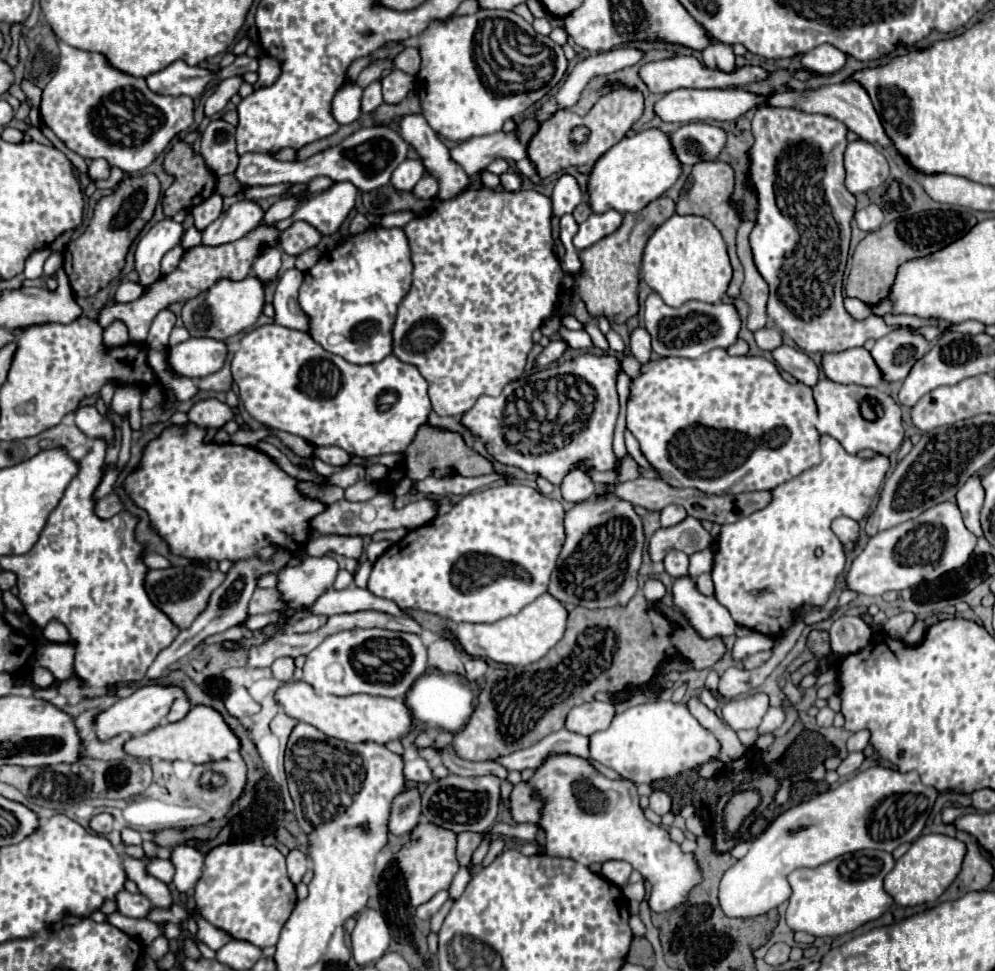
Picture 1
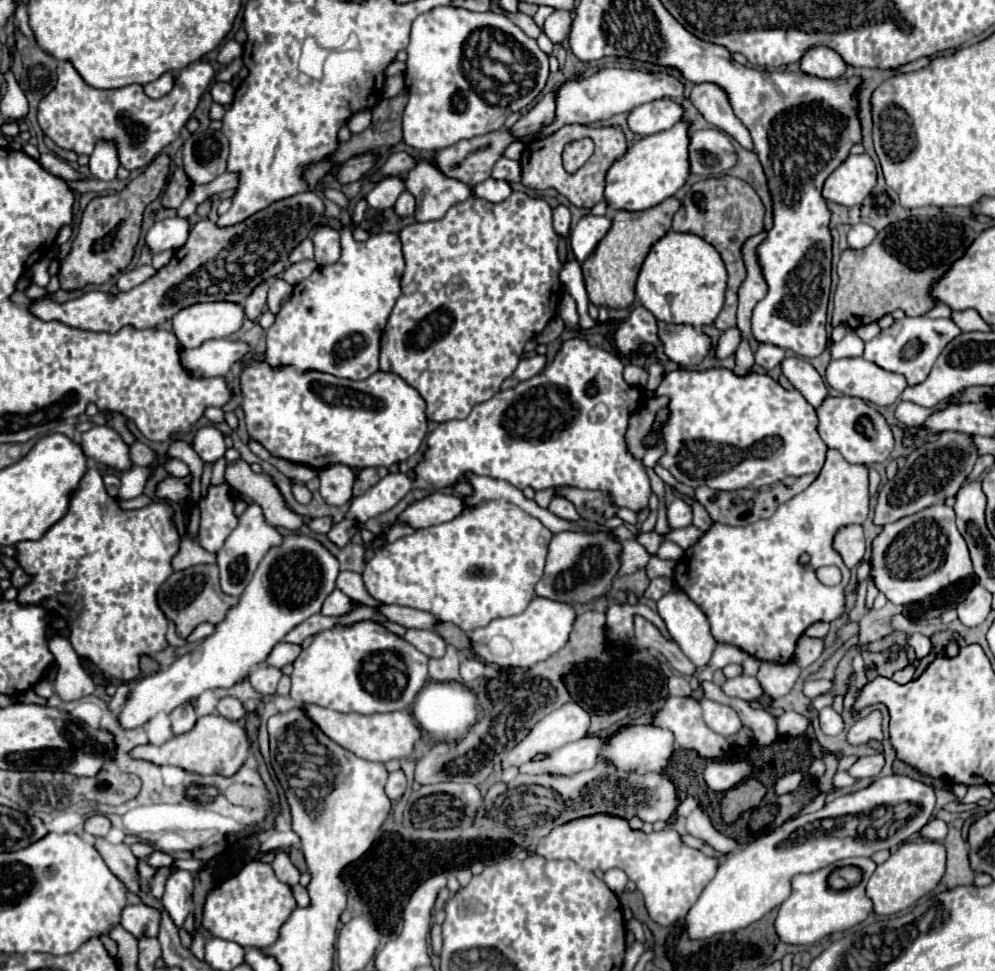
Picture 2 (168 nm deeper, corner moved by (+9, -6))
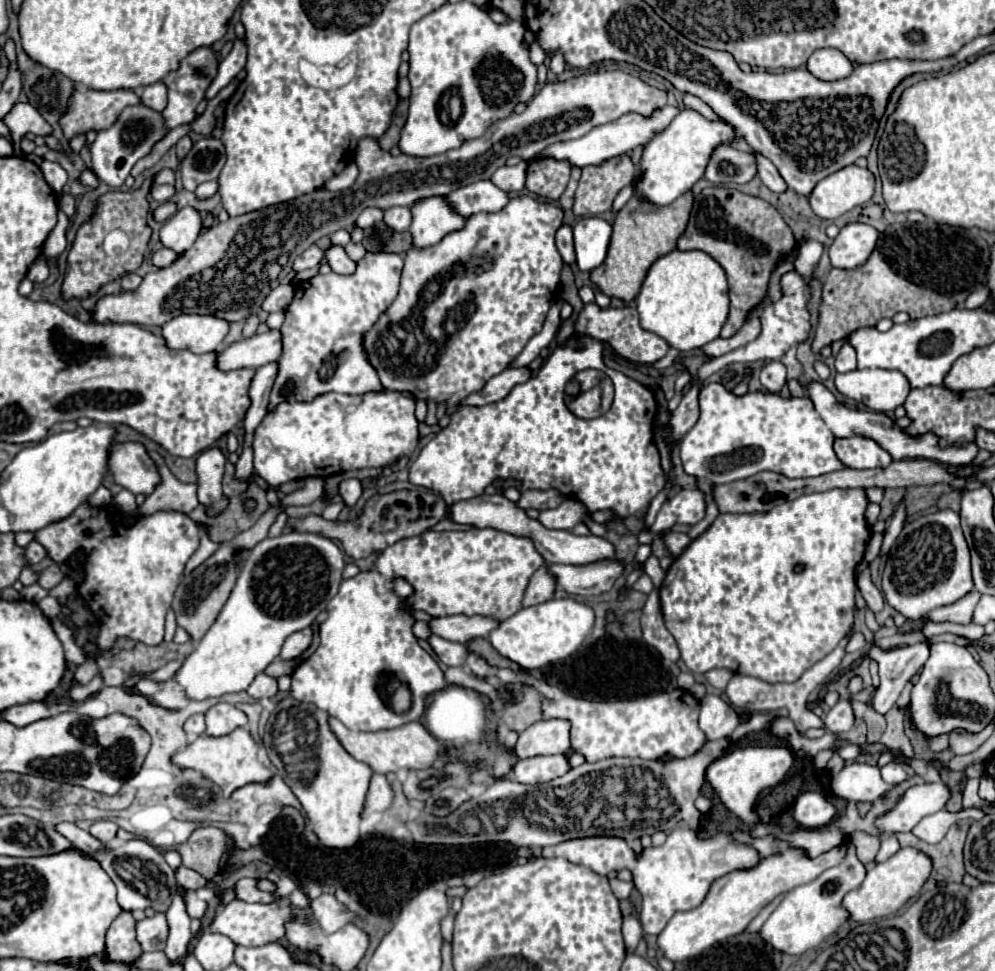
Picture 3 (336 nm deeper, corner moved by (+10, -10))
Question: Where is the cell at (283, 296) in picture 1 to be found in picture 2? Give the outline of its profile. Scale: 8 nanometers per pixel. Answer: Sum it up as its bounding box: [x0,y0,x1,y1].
[267,278,293,314]

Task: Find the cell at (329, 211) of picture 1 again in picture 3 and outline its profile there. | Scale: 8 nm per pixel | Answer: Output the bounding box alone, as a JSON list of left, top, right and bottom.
[324,244,356,274]

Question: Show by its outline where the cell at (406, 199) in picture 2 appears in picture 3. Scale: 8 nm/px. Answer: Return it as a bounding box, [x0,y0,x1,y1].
[384,206,410,232]

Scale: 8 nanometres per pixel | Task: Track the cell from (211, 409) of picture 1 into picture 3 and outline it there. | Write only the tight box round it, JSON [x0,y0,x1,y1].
[196,446,228,512]

